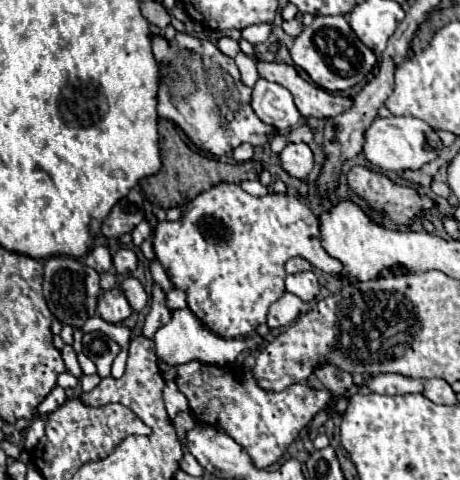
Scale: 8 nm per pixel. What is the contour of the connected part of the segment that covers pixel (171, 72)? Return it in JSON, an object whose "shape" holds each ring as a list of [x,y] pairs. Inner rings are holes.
{"shape":[[[184,32],[176,34],[174,44],[160,36],[154,36],[152,44],[156,62],[160,66],[158,116],[160,116],[160,98],[166,98],[164,104],[174,104],[176,110],[184,116],[184,120],[196,130],[196,138],[200,140],[200,148],[204,152],[212,152],[214,156],[224,154],[230,156],[230,152],[236,146],[244,142],[260,146],[268,140],[270,134],[276,132],[272,126],[266,126],[254,114],[254,110],[250,108],[252,90],[240,80],[234,60],[222,54],[216,44],[192,38]]]}

